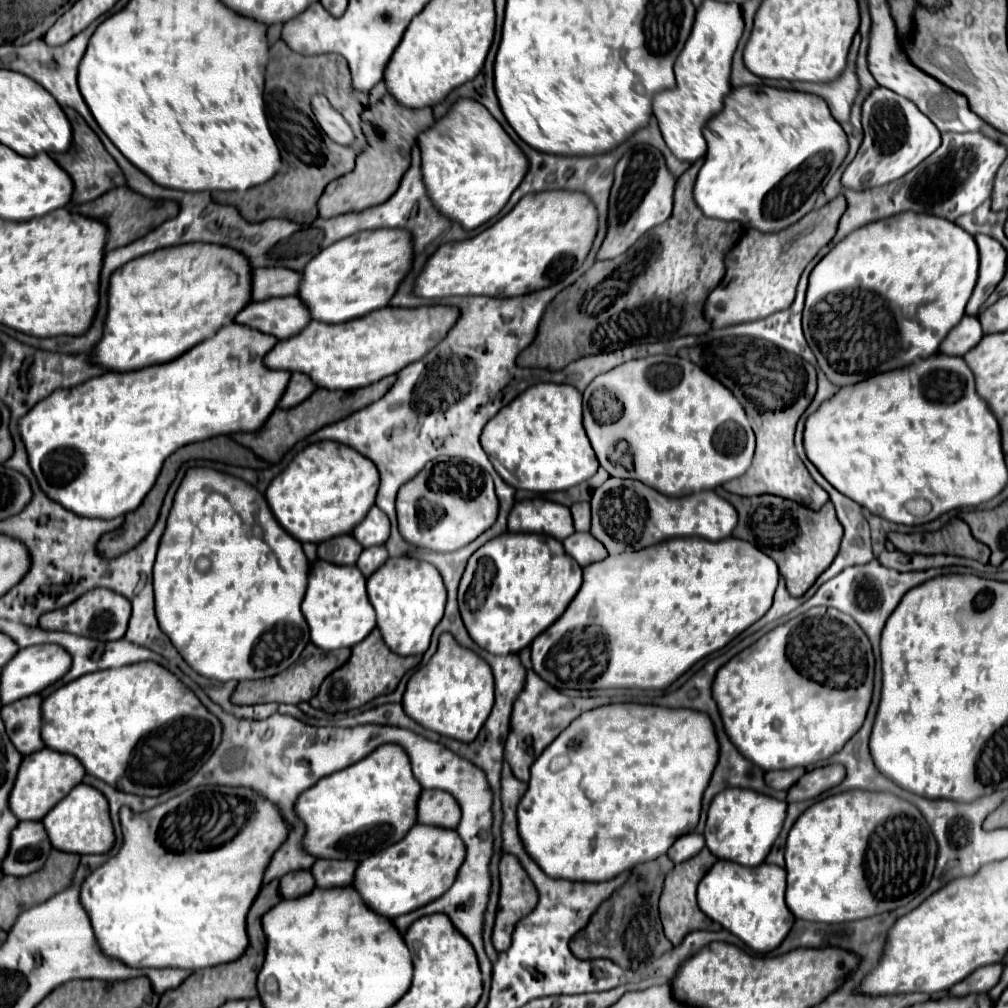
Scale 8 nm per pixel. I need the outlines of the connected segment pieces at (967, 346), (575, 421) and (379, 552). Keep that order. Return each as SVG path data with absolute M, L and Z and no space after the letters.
M964 316L960 324L950 330L950 334L940 344L940 352L948 356L964 356L968 350L972 350L980 338L984 336L982 326L976 316Z
M540 382L518 394L484 426L482 448L504 482L540 494L578 486L598 470L582 426L582 394L570 384Z
M370 546L360 554L356 564L358 564L360 572L368 578L370 574L374 574L386 562L386 558L388 558L388 550L384 546Z

